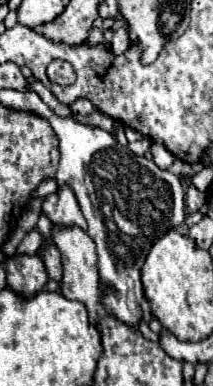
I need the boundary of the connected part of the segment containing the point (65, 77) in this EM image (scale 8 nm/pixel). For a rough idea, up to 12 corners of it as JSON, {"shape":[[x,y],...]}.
{"shape":[[54,60],[46,74],[62,86],[76,80],[72,66],[64,60]]}

